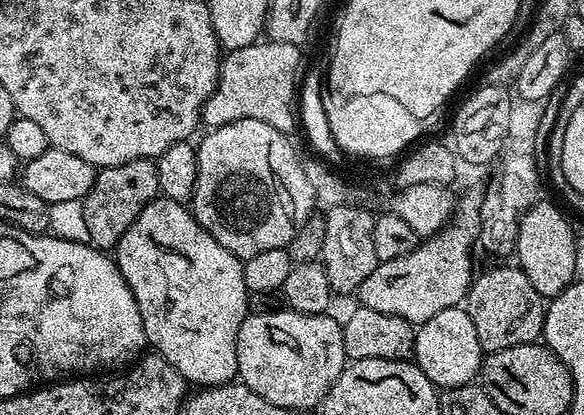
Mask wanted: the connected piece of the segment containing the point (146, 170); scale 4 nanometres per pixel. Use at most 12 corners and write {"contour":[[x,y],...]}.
{"contour":[[153,160],[100,169],[81,201],[89,243],[116,249],[157,199]]}

